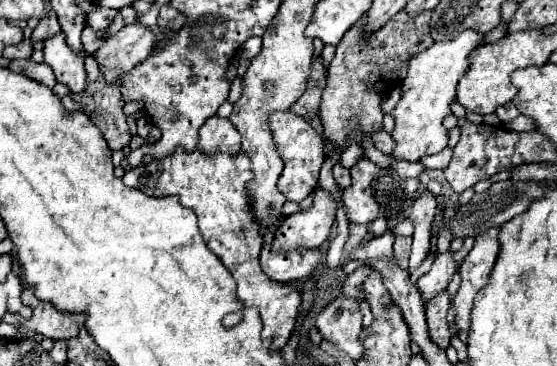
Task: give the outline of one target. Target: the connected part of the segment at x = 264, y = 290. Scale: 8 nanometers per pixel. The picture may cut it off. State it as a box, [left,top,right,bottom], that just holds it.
[122,147,300,349]

